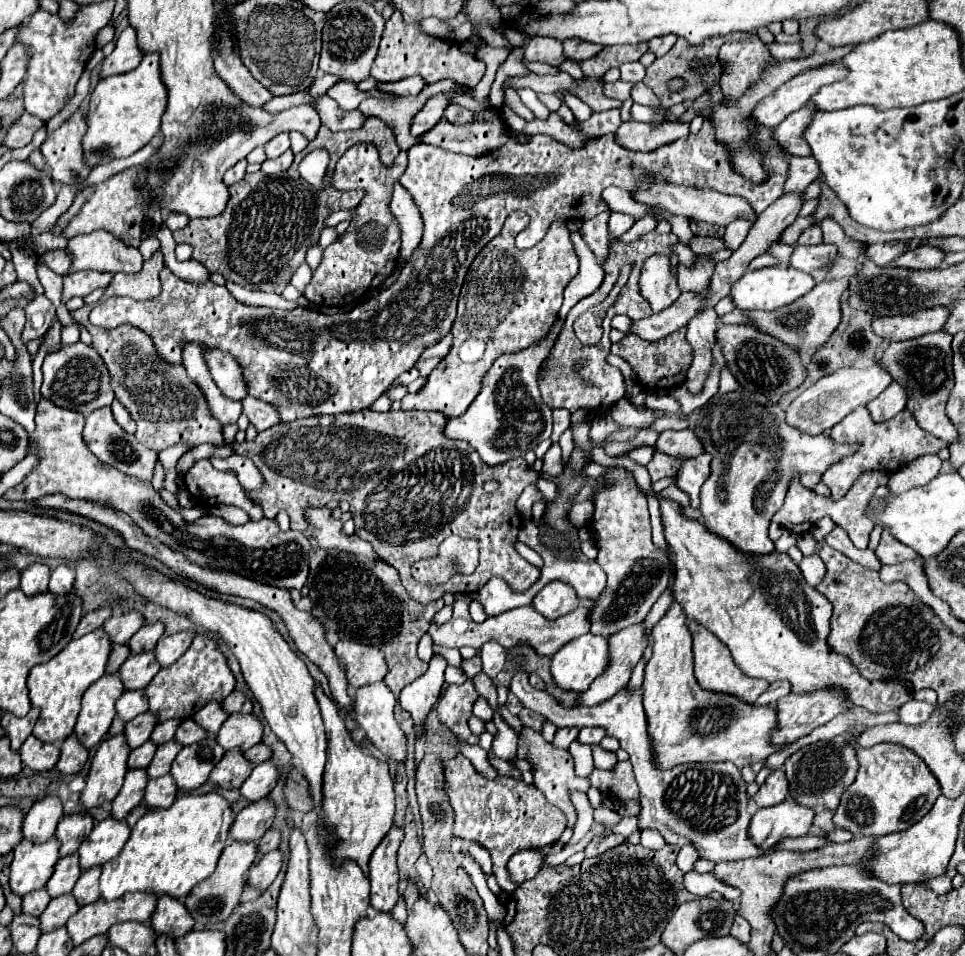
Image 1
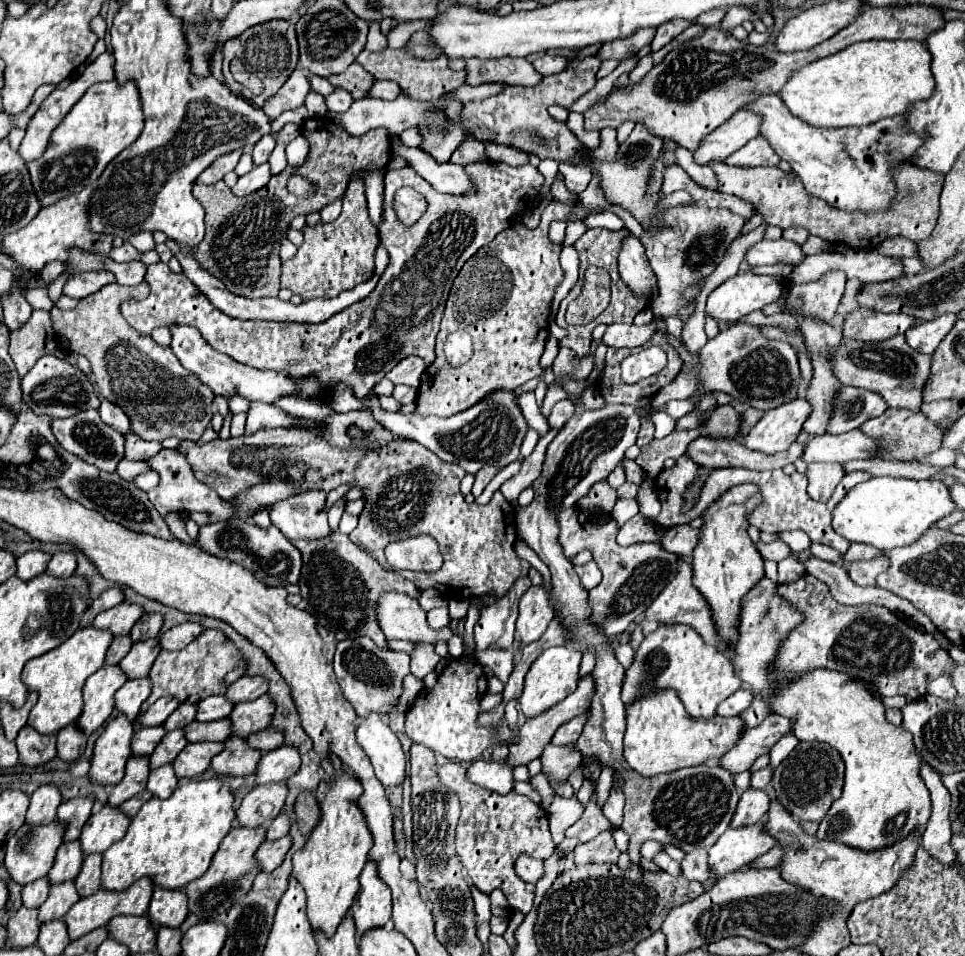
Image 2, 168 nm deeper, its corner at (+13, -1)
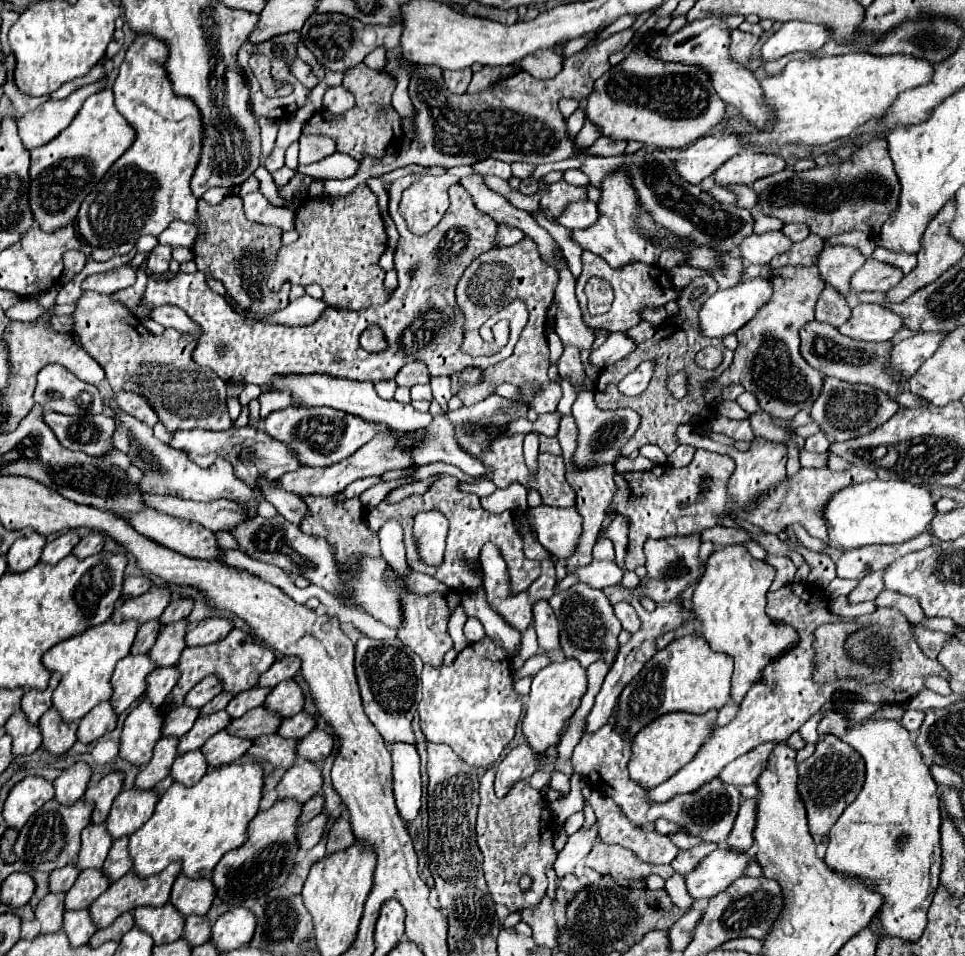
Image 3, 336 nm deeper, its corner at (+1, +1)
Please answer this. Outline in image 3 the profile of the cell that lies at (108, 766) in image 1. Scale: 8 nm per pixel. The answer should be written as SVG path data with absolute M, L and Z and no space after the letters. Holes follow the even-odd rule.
M141 701L123 723L119 757L135 767L147 765L155 743L161 739L161 725L163 715L149 701Z

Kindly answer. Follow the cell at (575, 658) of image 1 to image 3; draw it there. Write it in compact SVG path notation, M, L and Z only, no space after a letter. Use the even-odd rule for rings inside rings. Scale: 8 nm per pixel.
M577 659L553 661L533 677L531 693L523 717L523 735L535 751L541 753L549 745L555 745L559 741L559 733L563 731L567 719L579 707L579 701L585 695L585 691L587 691L587 673Z

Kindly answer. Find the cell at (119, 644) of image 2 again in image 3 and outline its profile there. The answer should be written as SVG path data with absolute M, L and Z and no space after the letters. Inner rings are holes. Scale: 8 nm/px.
M155 619L155 621L149 621L149 623L143 623L143 625L139 627L139 631L137 631L135 643L133 643L133 647L131 647L131 655L147 653L147 651L153 647L153 643L155 643L155 639L157 639L157 635L159 635L159 629L161 629L161 625L159 625L157 619Z

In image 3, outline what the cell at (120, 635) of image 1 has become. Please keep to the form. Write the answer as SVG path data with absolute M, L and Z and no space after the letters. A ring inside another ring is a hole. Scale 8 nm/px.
M151 587L147 593L131 599L131 601L123 601L111 615L113 623L123 623L123 621L137 621L137 623L147 623L157 619L163 609L169 605L171 601L171 593L169 589L157 589Z

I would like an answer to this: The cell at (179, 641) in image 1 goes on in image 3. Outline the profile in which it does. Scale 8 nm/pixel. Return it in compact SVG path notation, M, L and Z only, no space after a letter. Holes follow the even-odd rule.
M209 617L209 619L199 621L195 627L187 629L185 643L189 647L209 645L209 643L215 643L215 641L223 639L231 629L233 629L233 623L231 621L221 619L221 617Z

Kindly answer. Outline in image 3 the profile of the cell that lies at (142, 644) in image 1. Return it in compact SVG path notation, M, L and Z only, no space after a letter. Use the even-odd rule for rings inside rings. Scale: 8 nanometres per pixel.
M175 599L161 613L159 623L161 625L169 625L169 623L175 623L175 621L181 621L181 619L185 619L189 615L189 611L191 611L191 601L187 601L187 599Z

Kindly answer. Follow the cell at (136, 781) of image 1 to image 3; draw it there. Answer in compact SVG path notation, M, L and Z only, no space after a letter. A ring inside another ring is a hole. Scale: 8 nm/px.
M163 737L155 745L151 761L135 777L135 789L151 789L155 783L159 783L169 775L171 765L177 757L175 745L177 745L177 739L169 739L169 737Z

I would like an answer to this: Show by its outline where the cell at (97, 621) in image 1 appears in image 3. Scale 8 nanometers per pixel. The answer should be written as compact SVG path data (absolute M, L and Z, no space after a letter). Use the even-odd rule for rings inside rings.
M139 575L139 577L127 577L125 583L123 583L123 595L121 595L121 599L139 597L139 595L143 595L149 589L151 589L151 581L147 577L143 577L143 575Z

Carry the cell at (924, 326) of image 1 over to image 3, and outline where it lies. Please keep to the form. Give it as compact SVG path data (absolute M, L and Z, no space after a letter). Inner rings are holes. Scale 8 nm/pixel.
M859 303L851 309L851 319L839 331L859 341L889 341L903 329L903 317L875 303Z

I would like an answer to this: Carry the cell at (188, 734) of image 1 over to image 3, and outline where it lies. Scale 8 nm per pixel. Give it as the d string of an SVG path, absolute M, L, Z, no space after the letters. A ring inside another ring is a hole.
M257 707L257 709L247 711L239 719L231 719L227 725L227 731L233 737L243 737L243 739L253 741L255 737L275 733L275 729L279 727L279 721L281 721L279 715L275 715L263 707Z

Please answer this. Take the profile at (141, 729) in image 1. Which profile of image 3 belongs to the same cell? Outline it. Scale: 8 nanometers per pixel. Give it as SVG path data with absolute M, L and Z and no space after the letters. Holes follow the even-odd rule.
M207 677L203 679L199 685L195 685L187 695L185 695L185 705L189 707L201 707L207 701L211 701L217 693L221 693L221 685L219 681L215 681L215 677Z

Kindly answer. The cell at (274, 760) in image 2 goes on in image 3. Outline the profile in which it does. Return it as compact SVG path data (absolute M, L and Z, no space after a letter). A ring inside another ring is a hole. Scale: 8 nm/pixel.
M313 729L311 733L307 733L307 737L299 739L297 757L321 765L323 759L331 753L331 749L333 749L333 737L327 731Z

